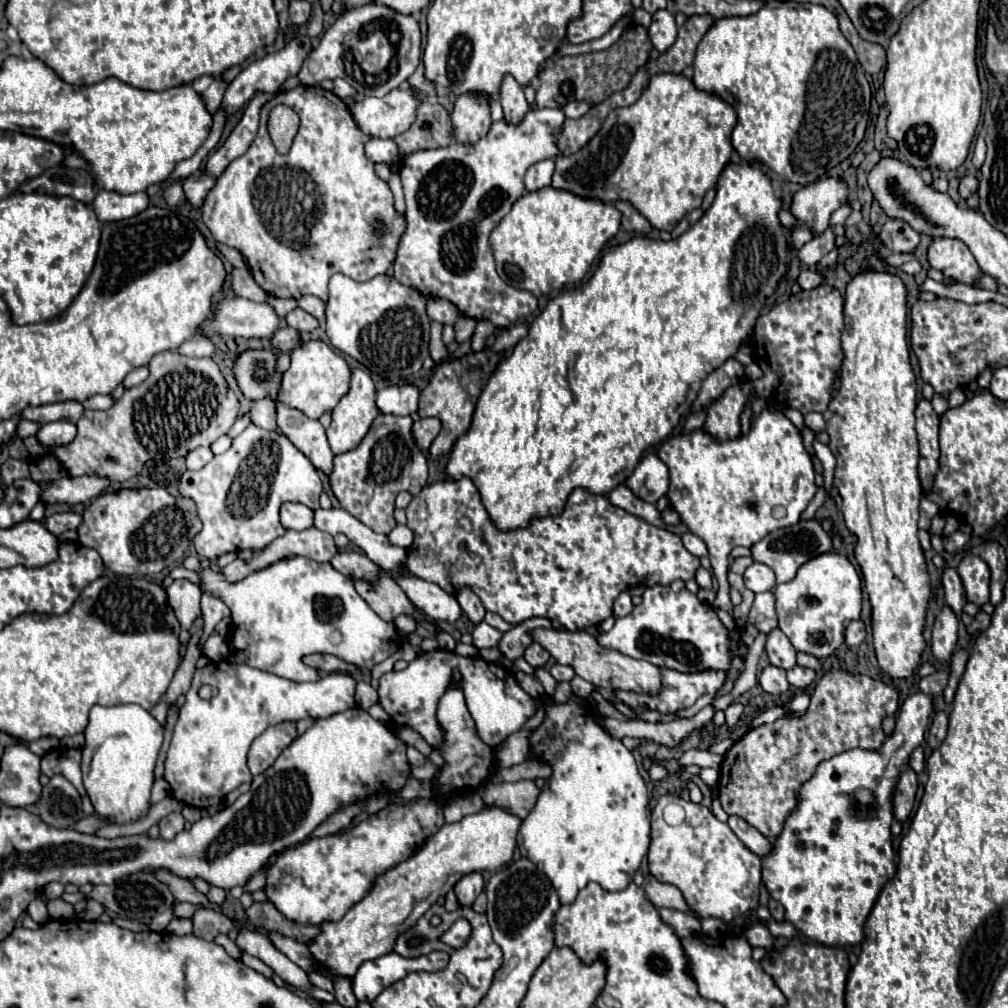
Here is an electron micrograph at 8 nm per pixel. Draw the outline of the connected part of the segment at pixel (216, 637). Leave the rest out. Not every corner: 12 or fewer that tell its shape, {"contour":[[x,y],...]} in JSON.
{"contour":[[211,633],[203,653],[219,663],[229,655],[229,641]]}

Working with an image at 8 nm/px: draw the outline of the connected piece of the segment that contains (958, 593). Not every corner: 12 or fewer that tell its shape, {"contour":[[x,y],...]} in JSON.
{"contour":[[953,567],[943,571],[945,601],[961,615],[965,601],[961,577]]}

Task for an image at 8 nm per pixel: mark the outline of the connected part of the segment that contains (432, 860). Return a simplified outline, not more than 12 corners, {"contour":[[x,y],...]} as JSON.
{"contour":[[521,819],[445,823],[309,943],[331,977],[391,953],[463,875],[509,863]]}

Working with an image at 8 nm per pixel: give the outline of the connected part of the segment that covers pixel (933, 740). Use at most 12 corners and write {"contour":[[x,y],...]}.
{"contour":[[947,713],[931,719],[927,743],[935,749],[947,735]]}

